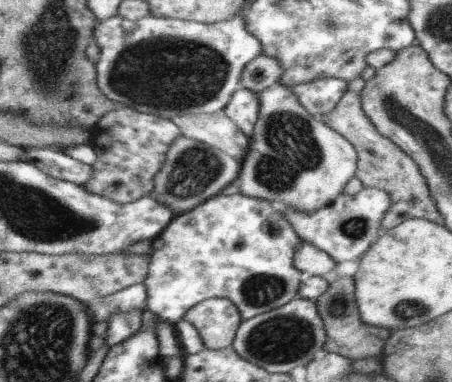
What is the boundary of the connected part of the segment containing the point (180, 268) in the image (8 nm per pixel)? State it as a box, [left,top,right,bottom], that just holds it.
[143,192,306,325]

